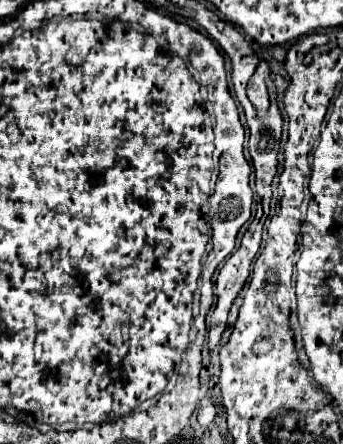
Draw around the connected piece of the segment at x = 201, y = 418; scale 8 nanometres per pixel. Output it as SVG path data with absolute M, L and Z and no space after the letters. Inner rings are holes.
M204 398L202 400L202 406L198 410L198 422L202 426L208 426L214 418L216 418L216 406L214 406L214 402L210 398Z

